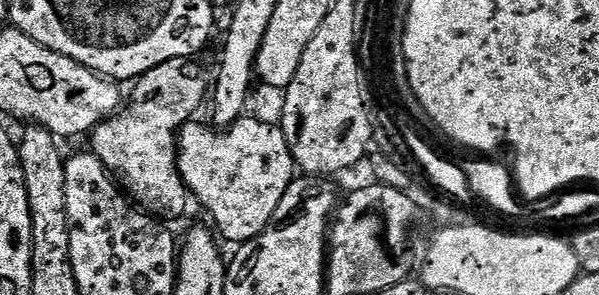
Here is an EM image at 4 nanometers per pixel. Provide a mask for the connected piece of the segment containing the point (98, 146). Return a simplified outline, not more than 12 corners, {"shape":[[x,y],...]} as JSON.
{"shape":[[194,58],[168,60],[89,135],[159,220],[186,210],[178,135],[208,98]]}

